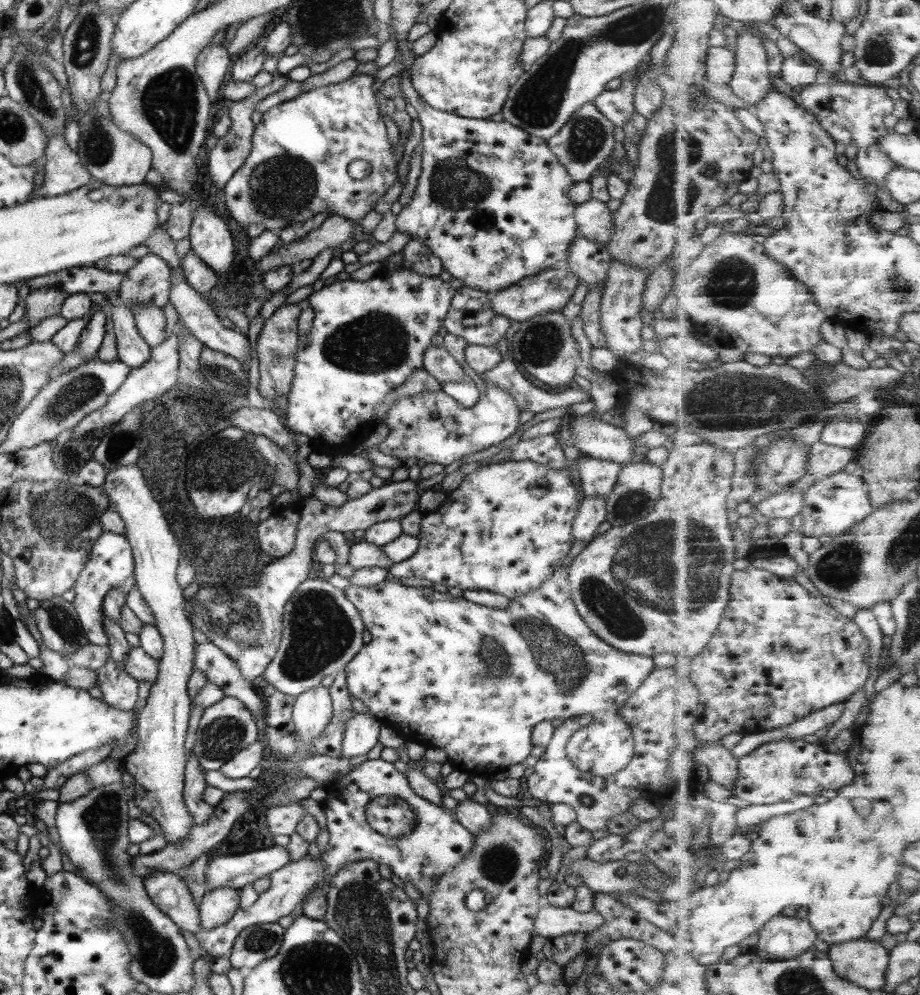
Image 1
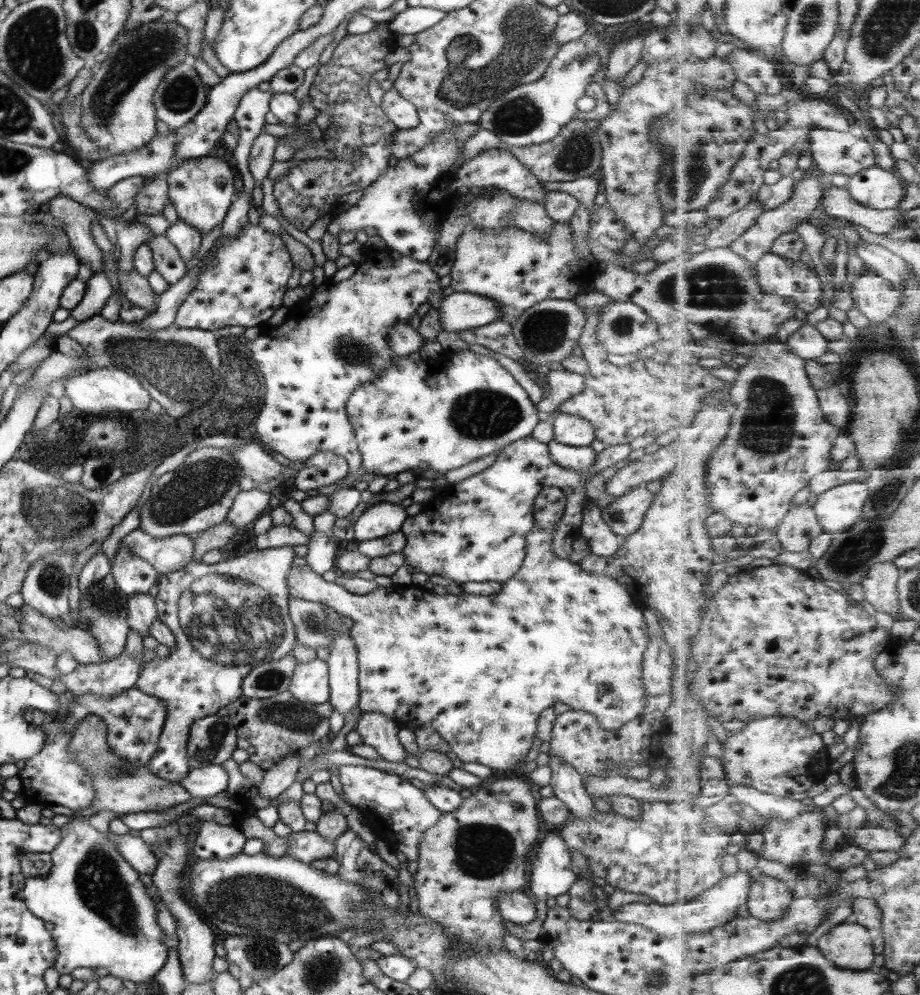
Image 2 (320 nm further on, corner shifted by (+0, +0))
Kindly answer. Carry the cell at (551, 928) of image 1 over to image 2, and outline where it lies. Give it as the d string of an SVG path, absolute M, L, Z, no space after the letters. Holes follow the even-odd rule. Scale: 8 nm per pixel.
M525 890L507 891L496 898L496 907L504 920L513 924L527 924L535 918L533 899Z

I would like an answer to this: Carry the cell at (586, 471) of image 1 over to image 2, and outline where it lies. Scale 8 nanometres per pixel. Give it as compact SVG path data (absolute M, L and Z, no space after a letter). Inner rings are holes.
M550 440L546 445L548 456L557 466L577 472L589 472L586 468L592 465L596 455L589 446L567 446L554 440Z

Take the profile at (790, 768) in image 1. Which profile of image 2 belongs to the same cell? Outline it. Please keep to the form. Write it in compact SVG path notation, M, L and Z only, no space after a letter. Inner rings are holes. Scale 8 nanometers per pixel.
M767 717L748 722L744 730L729 733L722 746L722 765L730 782L785 798L822 783L834 760L827 755L828 747L821 734L810 723L793 717Z

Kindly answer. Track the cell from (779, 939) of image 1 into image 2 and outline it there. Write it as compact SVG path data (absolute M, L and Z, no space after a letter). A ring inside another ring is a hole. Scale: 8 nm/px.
M765 873L753 874L754 885L747 905L750 914L758 919L773 922L786 915L794 899L794 891L787 888L787 884L771 878Z

